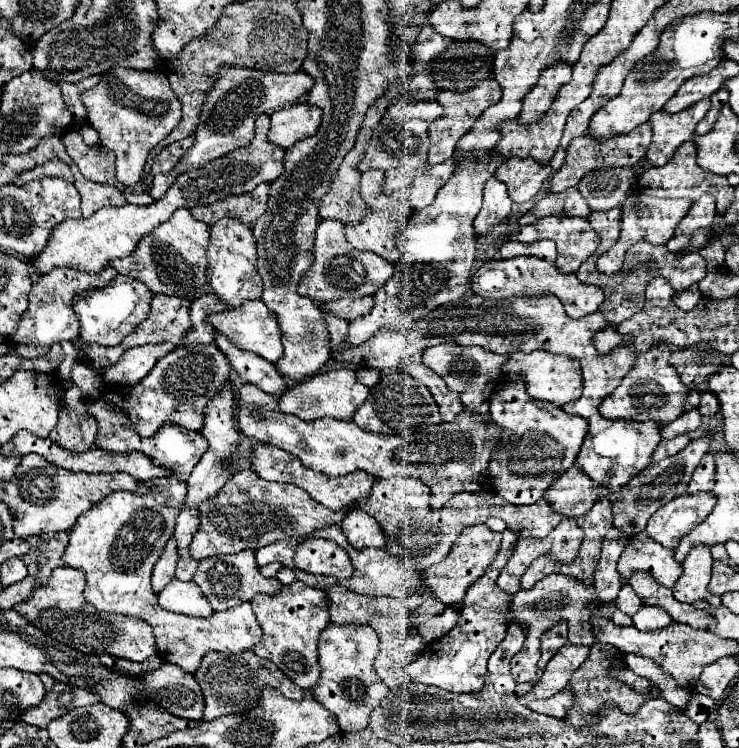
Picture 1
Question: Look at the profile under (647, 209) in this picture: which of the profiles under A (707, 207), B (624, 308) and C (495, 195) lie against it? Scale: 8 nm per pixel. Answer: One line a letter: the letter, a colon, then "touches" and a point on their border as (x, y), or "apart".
A: touches (682, 218)
B: touches (624, 258)
C: apart

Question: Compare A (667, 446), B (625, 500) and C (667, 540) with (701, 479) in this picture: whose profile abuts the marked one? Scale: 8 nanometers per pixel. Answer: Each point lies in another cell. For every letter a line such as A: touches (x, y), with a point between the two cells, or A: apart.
A: apart
B: touches (695, 469)
C: touches (699, 491)

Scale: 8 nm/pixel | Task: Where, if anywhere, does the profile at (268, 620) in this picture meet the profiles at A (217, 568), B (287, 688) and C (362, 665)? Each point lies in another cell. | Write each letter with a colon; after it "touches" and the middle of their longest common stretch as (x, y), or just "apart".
A: touches (266, 593)
B: touches (278, 668)
C: touches (318, 655)

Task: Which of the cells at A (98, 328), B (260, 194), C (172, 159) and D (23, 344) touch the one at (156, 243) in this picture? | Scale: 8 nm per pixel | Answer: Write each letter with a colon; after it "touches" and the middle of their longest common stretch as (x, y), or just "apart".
A: touches (137, 279)
B: touches (199, 219)
C: apart
D: touches (114, 268)

